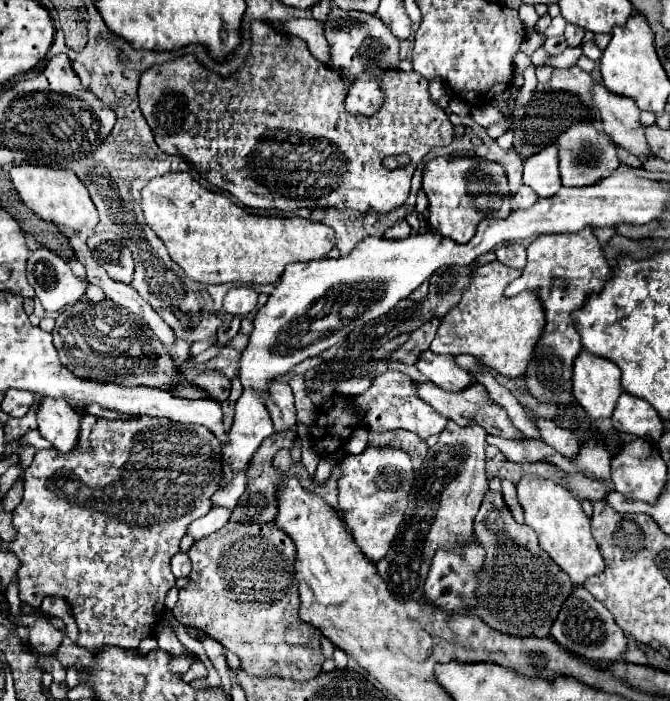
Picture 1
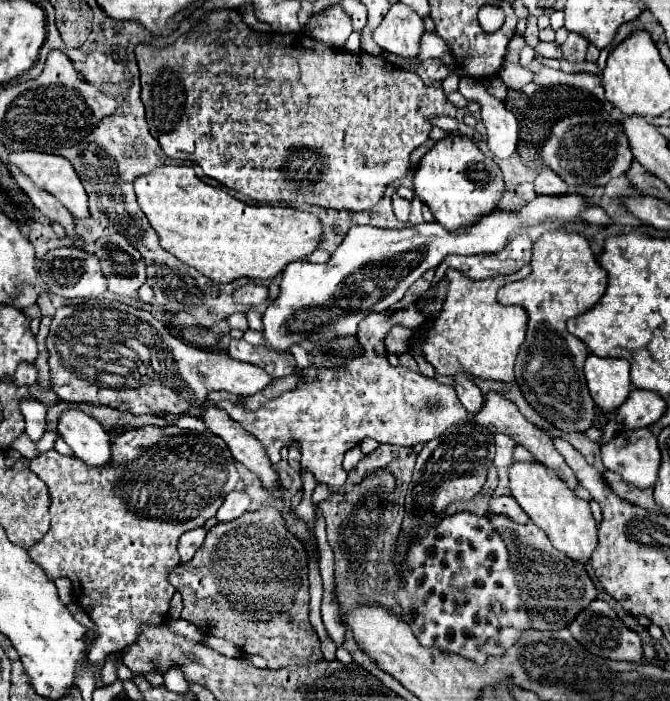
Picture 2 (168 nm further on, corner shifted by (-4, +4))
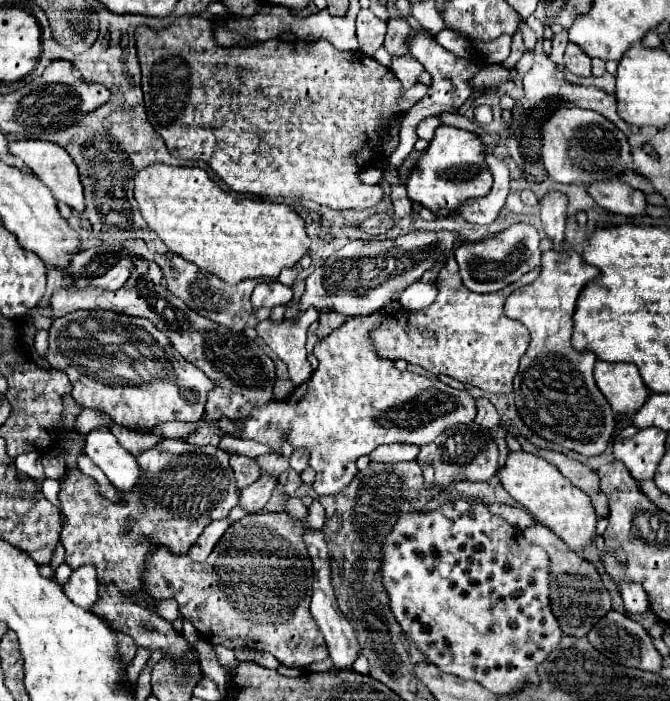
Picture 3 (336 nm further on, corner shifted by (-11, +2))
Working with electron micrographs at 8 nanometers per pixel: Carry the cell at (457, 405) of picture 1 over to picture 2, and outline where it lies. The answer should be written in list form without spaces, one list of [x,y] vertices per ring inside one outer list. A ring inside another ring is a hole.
[[[489,392],[489,394],[485,396],[485,408],[481,408],[481,412],[477,412],[475,420],[477,420],[481,426],[489,428],[491,432],[501,432],[501,434],[511,436],[517,444],[525,446],[525,448],[533,454],[533,458],[535,458],[537,462],[545,464],[545,466],[547,466],[547,468],[551,468],[551,470],[553,470],[561,480],[565,480],[565,484],[567,484],[571,490],[575,490],[575,488],[577,488],[577,484],[579,484],[579,482],[577,482],[577,478],[575,478],[573,470],[567,466],[567,462],[563,460],[563,456],[553,448],[551,438],[549,438],[545,432],[541,432],[537,426],[533,426],[529,420],[525,420],[525,416],[517,410],[517,406],[515,406],[515,404],[511,404],[507,398],[503,398],[503,396],[501,396],[501,394],[497,394],[497,392]]]

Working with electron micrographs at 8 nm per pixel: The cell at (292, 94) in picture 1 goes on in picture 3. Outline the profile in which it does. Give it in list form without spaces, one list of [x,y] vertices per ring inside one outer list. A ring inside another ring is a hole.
[[[180,16],[162,32],[138,28],[136,48],[142,66],[146,114],[172,156],[206,162],[236,192],[312,200],[334,210],[364,210],[380,204],[382,186],[364,184],[360,174],[382,162],[382,130],[386,124],[408,114],[428,92],[426,84],[416,82],[404,94],[390,68],[360,52],[336,50],[326,40],[288,44],[268,40],[256,42],[256,46],[216,46],[216,20],[202,16]]]

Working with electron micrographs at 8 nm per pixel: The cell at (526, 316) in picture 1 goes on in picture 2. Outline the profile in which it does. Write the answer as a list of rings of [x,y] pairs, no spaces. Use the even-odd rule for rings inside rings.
[[[531,266],[521,268],[513,276],[495,276],[493,280],[469,280],[455,268],[447,270],[449,290],[441,312],[429,318],[423,334],[421,354],[423,358],[445,376],[467,374],[481,380],[513,382],[515,356],[525,340],[525,310],[517,306],[501,306],[495,296],[497,290],[513,280],[523,280],[531,272]]]

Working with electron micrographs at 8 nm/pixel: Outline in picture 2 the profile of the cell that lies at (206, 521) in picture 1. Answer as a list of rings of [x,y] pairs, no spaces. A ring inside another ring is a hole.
[[[233,490],[233,492],[229,492],[227,496],[229,496],[229,498],[225,498],[223,506],[217,510],[219,522],[233,520],[233,518],[245,514],[245,512],[249,510],[249,506],[251,506],[251,498],[249,498],[249,494],[243,492],[243,490]]]

